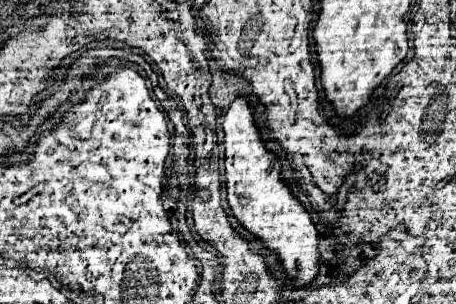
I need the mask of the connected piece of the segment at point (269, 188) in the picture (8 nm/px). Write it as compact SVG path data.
M238 98L232 102L224 116L224 176L226 176L226 198L228 206L232 210L232 216L254 236L258 238L264 248L278 254L278 260L282 262L284 274L292 280L294 288L308 286L318 276L318 232L316 226L310 220L310 214L304 210L304 206L292 196L290 188L280 180L280 160L274 154L268 154L266 144L260 140L260 132L254 126L254 114L252 108L244 98Z

